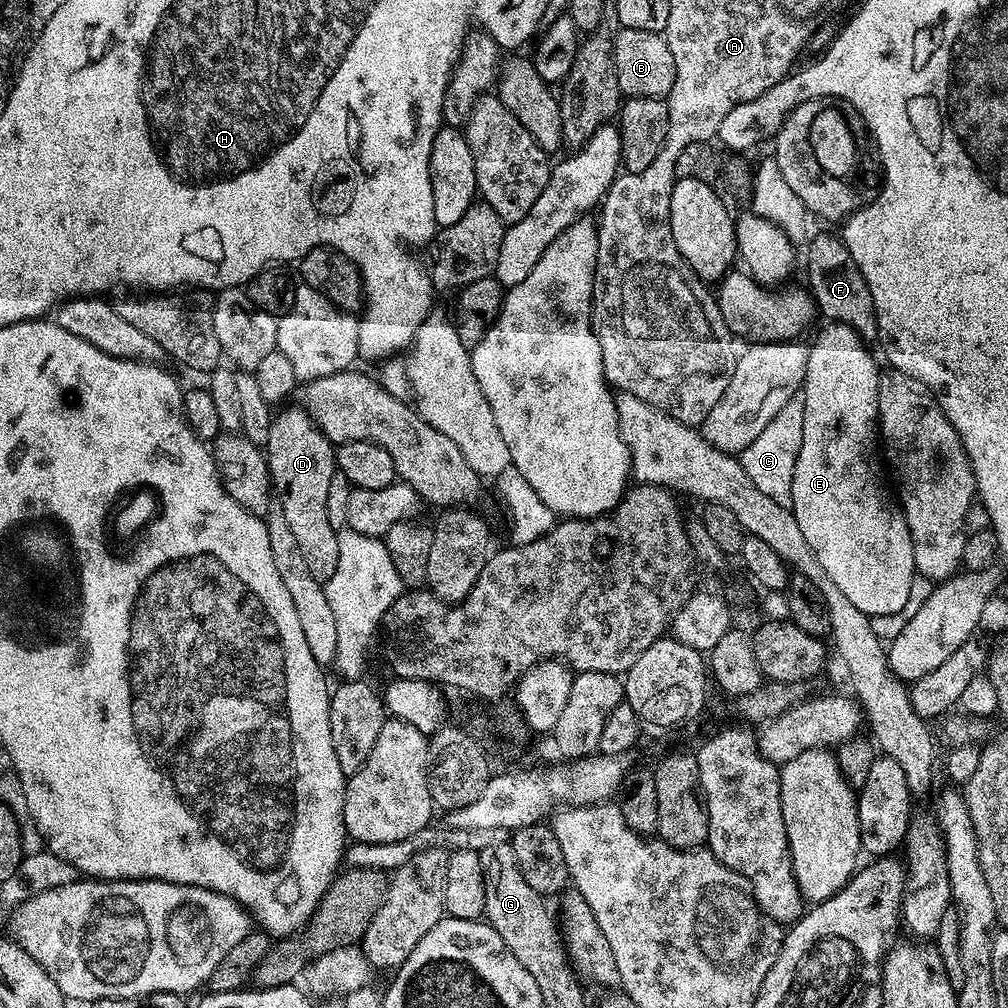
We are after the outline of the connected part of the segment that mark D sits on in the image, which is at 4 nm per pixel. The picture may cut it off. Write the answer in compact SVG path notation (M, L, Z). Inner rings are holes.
M299 406L285 407L284 413L277 415L270 426L270 438L266 445L268 458L268 476L274 485L275 495L278 497L278 506L282 514L286 514L286 523L290 525L290 531L294 533L294 539L298 541L298 547L302 549L302 558L306 561L306 567L310 569L310 575L318 581L326 581L334 575L334 569L338 566L338 538L337 531L330 526L327 517L326 500L329 493L330 480L336 471L336 450L331 440L322 434L322 430L307 412Z

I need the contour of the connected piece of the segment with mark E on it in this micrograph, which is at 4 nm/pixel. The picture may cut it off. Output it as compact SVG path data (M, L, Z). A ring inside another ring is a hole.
M831 322L825 323L823 326L825 328L817 334L816 342L814 344L811 343L808 351L808 365L806 366L804 387L802 389L802 403L804 405L804 413L802 414L802 450L798 450L798 462L794 466L794 486L792 487L790 507L794 518L798 518L798 526L802 526L802 534L805 536L806 542L810 544L810 550L818 558L822 570L826 570L830 582L834 582L834 586L838 586L838 590L842 590L842 594L846 594L846 598L850 598L850 602L854 602L854 606L858 606L858 610L862 610L862 614L866 614L870 618L896 615L906 606L906 600L910 596L910 586L918 576L918 573L914 562L914 542L910 538L910 530L906 526L904 512L894 499L889 485L888 488L884 485L886 472L882 467L881 457L878 455L878 421L880 418L878 382L880 381L882 368L881 365L876 365L875 358L872 357L871 352L868 350L869 345L852 328L846 327L844 324Z

